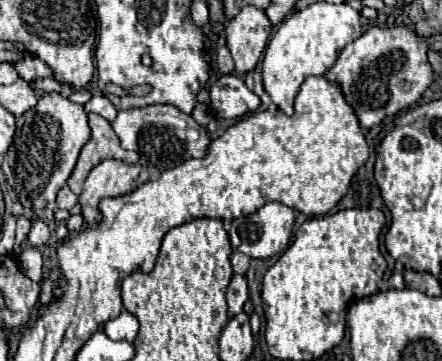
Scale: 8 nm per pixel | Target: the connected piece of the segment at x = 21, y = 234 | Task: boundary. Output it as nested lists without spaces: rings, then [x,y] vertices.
[[[20,216],[18,222],[16,222],[16,244],[18,244],[18,246],[22,246],[22,242],[26,242],[30,228],[32,228],[32,222],[30,222],[28,218]]]

